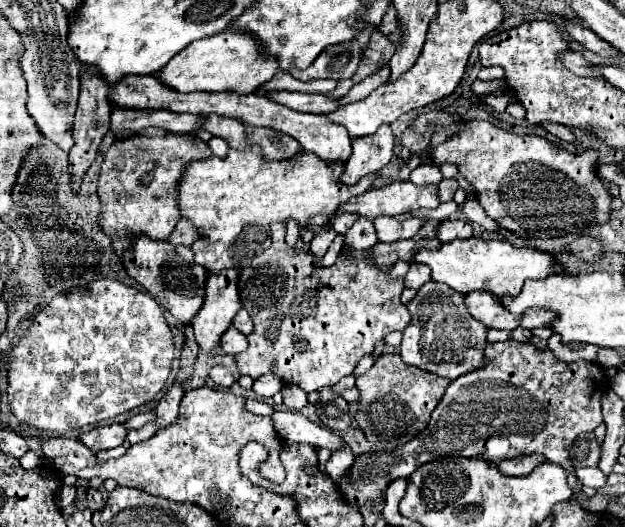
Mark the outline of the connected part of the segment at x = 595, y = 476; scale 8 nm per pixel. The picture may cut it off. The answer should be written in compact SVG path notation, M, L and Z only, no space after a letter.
M581 468L577 470L577 478L581 478L581 482L585 482L585 486L589 488L603 488L607 482L607 476L599 470L599 468Z

